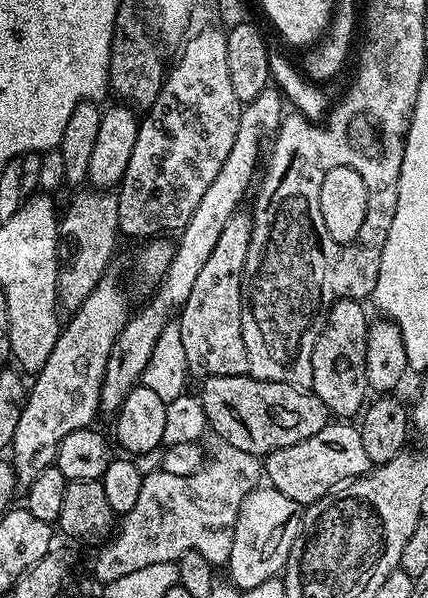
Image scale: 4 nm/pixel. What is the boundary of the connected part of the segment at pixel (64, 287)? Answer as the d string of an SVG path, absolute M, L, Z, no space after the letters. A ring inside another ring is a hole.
M105 190L86 191L72 200L59 220L57 298L58 307L67 314L77 311L106 275L115 242L119 239L116 195Z

